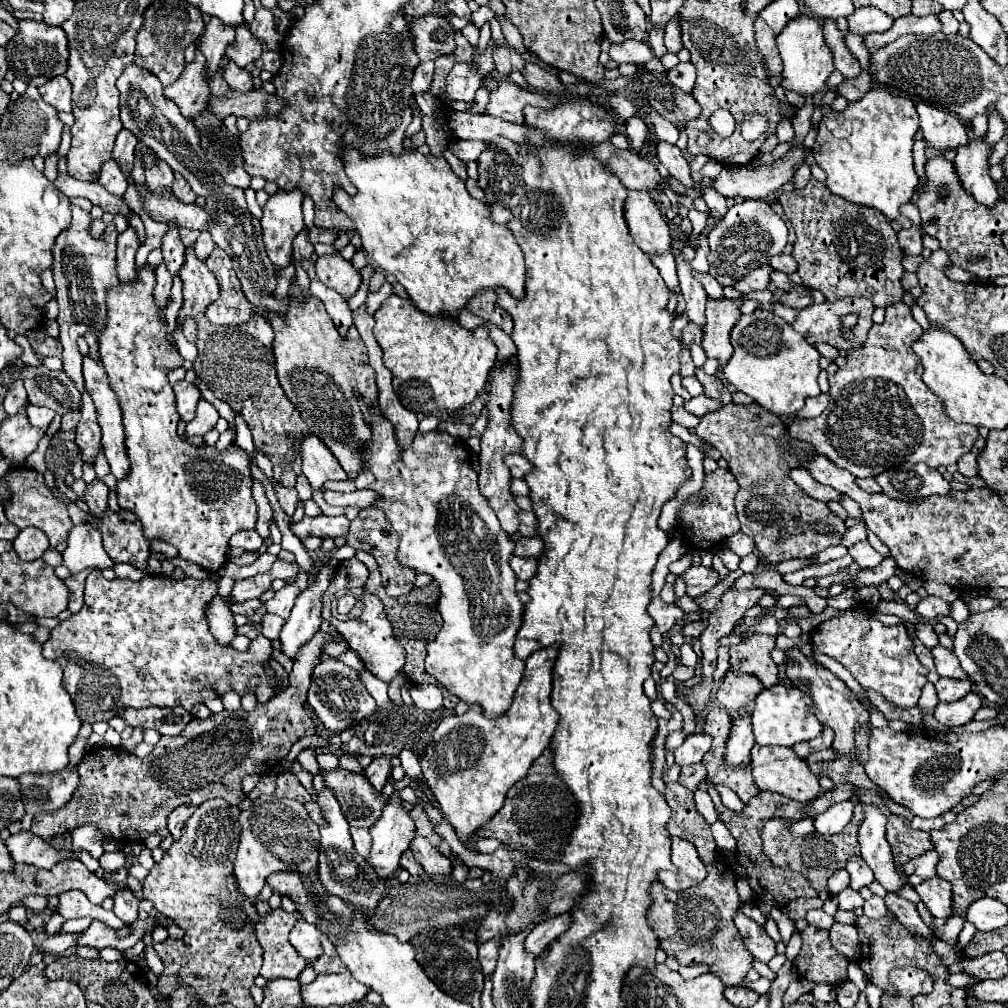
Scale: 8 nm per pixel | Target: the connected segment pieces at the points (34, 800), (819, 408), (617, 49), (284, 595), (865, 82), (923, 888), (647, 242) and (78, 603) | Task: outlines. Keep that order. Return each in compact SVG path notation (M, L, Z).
M63 770L63 772L43 772L43 774L27 774L19 776L23 804L28 814L35 816L45 810L55 810L71 800L77 784L79 772Z
M819 394L815 398L807 398L805 400L805 406L797 412L799 418L813 418L813 416L819 416L823 412L823 408L827 406L829 402L829 394Z
M625 40L621 44L611 44L609 50L611 60L623 64L623 62L633 62L633 64L647 64L649 60L655 58L653 50L649 48L647 42L643 40Z
M287 584L281 590L277 590L271 600L265 602L265 608L269 614L277 614L281 618L287 618L297 596L299 596L299 588L295 584Z
M861 72L859 76L855 76L855 78L845 78L841 84L839 84L839 88L837 88L837 92L841 94L841 96L845 96L849 102L855 102L855 100L859 100L867 90L871 90L871 76L867 74L867 72Z
M933 876L915 886L915 890L935 918L951 916L951 884L947 884L947 880L943 880L941 876Z
M629 192L625 218L635 244L649 256L671 250L671 228L655 200L645 192Z
M85 568L77 576L67 578L67 584L71 584L71 606L69 606L69 610L73 614L79 612L83 606L83 588L85 588L85 578L89 576L89 572L93 572L93 568Z

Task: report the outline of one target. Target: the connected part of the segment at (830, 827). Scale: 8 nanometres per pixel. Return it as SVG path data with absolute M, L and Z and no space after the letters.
M851 800L833 804L831 808L827 808L825 812L815 816L815 830L819 834L837 834L851 822L851 816L853 816Z

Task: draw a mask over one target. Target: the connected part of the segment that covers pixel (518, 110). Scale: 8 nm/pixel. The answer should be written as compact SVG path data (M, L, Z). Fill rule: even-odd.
M499 80L499 86L491 92L487 114L503 118L513 124L523 122L523 106L539 106L539 108L553 108L555 102L551 102L549 96L543 96L539 92L531 92L527 88L517 86L509 80Z

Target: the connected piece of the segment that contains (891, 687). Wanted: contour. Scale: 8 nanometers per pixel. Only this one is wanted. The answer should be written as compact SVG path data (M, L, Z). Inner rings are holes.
M865 606L845 610L843 616L823 622L811 636L815 652L833 656L841 662L853 678L865 688L879 692L887 702L897 708L913 708L921 696L921 688L927 684L929 670L919 662L913 652L913 640L903 624L885 626L873 618L873 612Z

